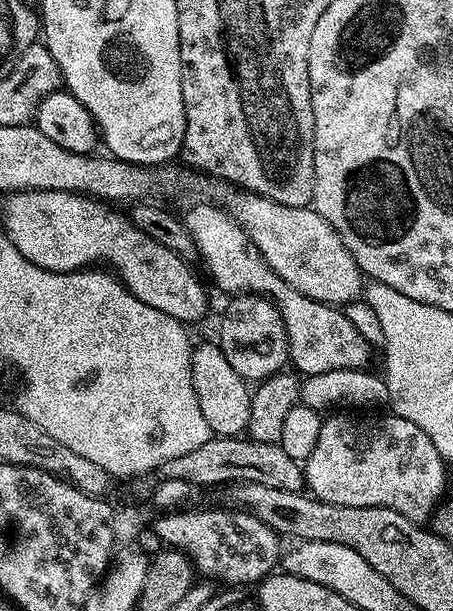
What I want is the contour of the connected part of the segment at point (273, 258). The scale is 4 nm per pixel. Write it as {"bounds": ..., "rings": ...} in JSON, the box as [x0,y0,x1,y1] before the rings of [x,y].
{"bounds":[230,192,362,306],"rings":[[[253,192],[236,194],[230,211],[243,228],[245,234],[254,242],[262,258],[294,290],[306,294],[323,304],[347,306],[362,292],[362,273],[354,262],[350,250],[338,238],[338,234],[309,206],[295,208],[282,206],[270,198],[262,198]]]}

